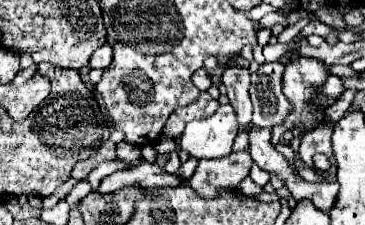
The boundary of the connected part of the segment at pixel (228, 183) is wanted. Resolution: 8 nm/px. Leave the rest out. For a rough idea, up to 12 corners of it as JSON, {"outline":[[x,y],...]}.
{"outline":[[249,152],[199,160],[189,186],[211,200],[237,190]]}

